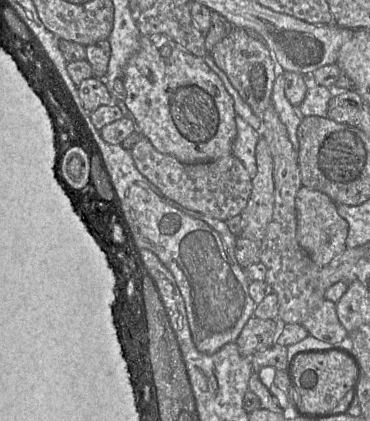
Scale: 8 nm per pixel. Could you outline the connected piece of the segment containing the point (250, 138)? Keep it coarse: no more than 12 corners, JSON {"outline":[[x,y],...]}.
{"outline":[[236,114],[232,155],[249,177],[257,172],[255,149],[261,131]]}

